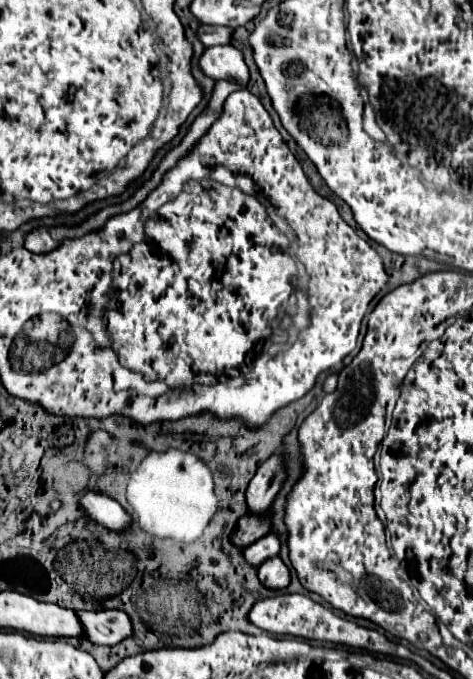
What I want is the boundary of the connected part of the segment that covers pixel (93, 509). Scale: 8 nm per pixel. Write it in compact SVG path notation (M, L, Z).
M89 491L83 495L81 499L81 505L85 507L85 511L101 525L109 527L109 529L115 529L115 531L123 531L129 527L129 515L125 513L125 509L121 509L121 505L111 499L109 495L105 493L95 493L95 491Z

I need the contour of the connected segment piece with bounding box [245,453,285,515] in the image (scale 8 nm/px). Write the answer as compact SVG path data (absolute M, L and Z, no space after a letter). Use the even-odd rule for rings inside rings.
M273 453L255 473L255 477L251 479L249 487L247 487L247 509L255 515L255 513L265 513L273 501L273 497L277 495L277 491L281 489L281 483L285 479L285 469L281 463L281 455Z

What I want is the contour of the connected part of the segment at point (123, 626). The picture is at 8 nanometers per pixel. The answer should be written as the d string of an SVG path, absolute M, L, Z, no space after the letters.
M77 611L83 623L83 639L95 645L115 645L131 635L129 617L123 611Z

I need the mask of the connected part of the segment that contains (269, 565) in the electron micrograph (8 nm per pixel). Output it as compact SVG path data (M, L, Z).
M271 557L259 565L257 575L267 589L283 589L289 585L289 569L279 557Z

